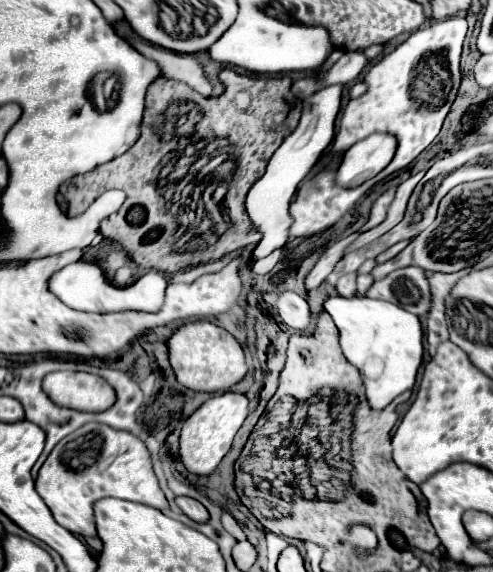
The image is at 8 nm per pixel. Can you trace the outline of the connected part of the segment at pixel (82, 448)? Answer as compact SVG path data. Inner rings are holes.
M96 422L80 426L54 446L38 472L36 492L42 496L54 520L76 536L96 536L92 506L100 498L112 496L140 502L162 512L168 510L146 444L126 430L114 430Z

